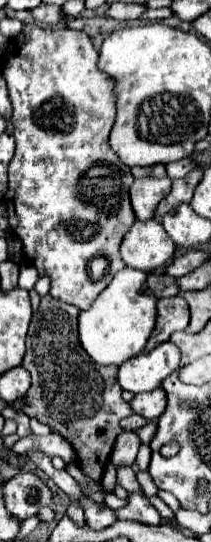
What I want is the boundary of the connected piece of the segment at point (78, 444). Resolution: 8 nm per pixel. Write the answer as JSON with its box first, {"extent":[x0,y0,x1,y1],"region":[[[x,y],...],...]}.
{"extent":[22,295,132,479],"region":[[[46,295],[32,315],[22,363],[32,375],[24,413],[54,427],[74,447],[82,471],[92,479],[100,479],[112,445],[122,433],[120,421],[132,413],[132,407],[122,399],[122,387],[116,379],[118,367],[100,367],[82,349],[76,327],[78,313],[74,305]]]}

